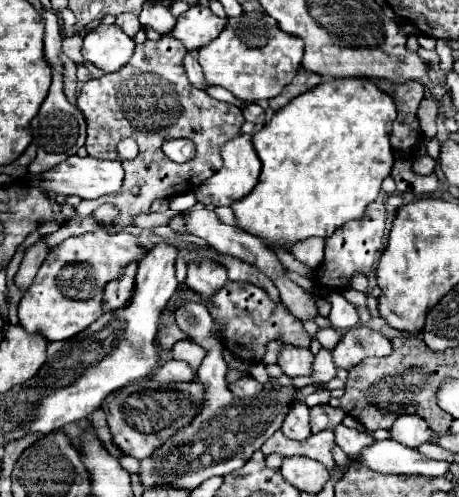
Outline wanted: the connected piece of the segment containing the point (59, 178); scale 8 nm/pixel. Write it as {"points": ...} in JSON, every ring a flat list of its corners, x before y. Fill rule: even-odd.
{"points":[[70,156,52,170,40,174,40,176,30,176,30,182,40,186,42,190,54,190,56,194,76,194,80,198,100,198,106,192,118,192,124,182,124,170,118,160,98,160,92,156,80,158,80,156]]}

